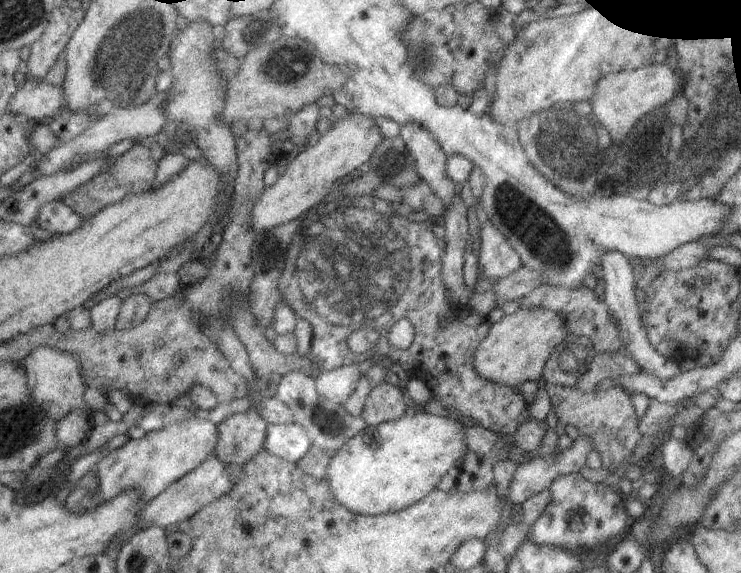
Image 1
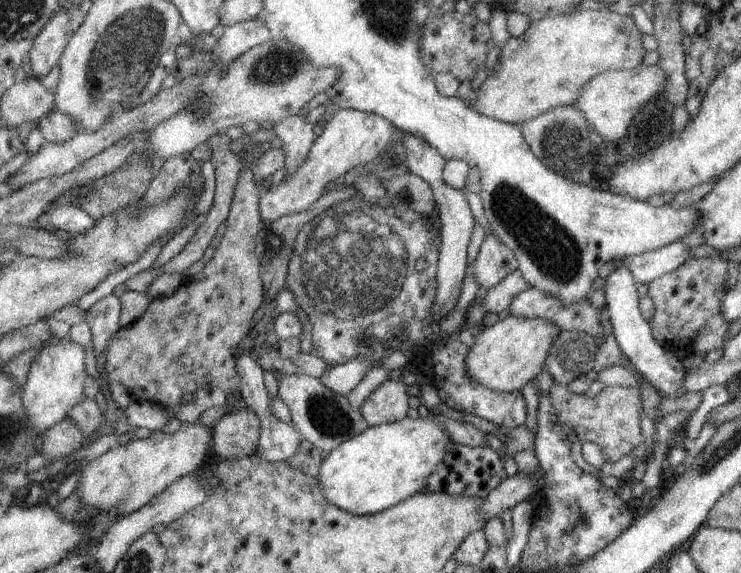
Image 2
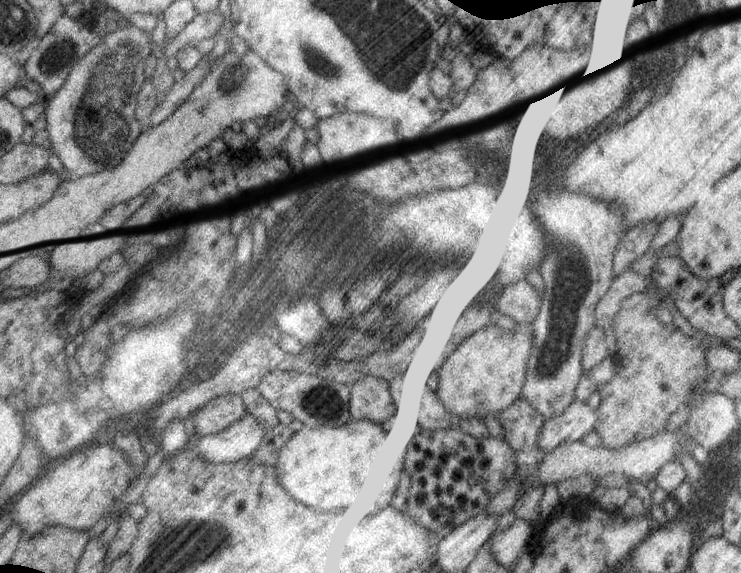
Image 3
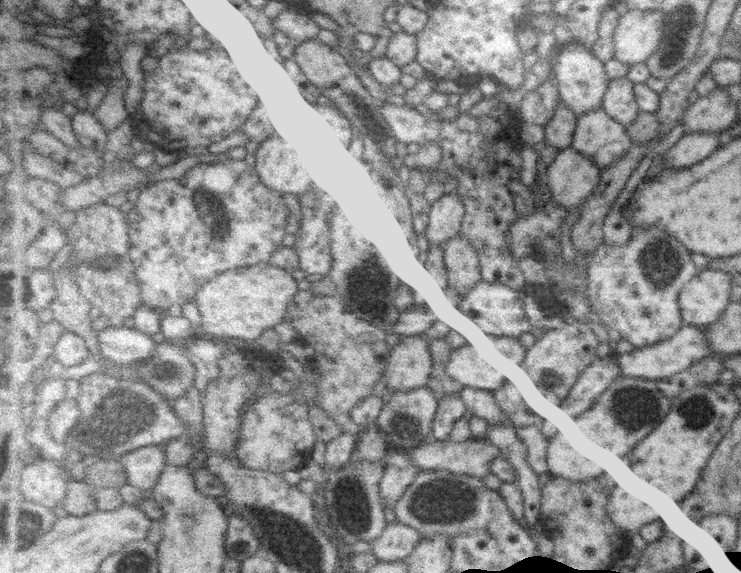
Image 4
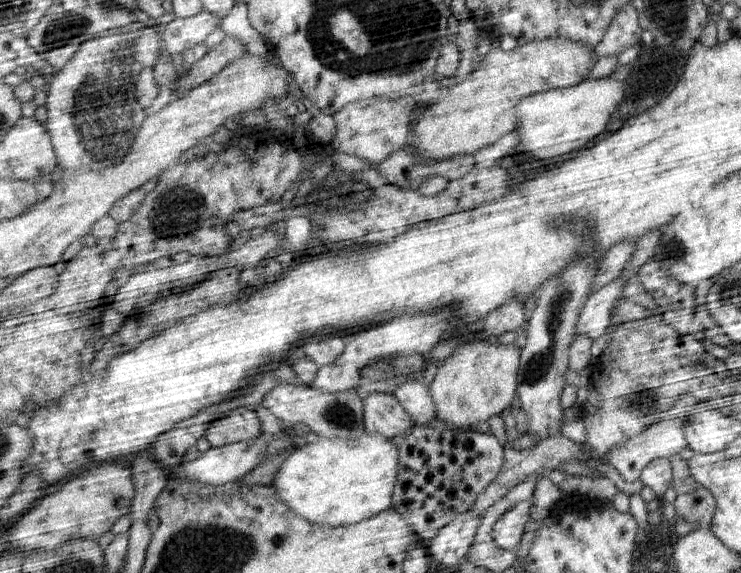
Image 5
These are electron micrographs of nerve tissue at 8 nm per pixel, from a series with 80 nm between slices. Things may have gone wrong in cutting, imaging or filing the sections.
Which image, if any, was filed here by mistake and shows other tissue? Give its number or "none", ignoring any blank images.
4

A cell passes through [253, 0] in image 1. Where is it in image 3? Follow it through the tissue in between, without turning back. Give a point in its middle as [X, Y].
[201, 26]

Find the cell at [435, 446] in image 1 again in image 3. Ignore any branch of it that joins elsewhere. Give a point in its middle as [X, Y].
[326, 469]

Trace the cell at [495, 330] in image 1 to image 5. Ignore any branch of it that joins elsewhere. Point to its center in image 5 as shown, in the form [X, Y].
[480, 379]

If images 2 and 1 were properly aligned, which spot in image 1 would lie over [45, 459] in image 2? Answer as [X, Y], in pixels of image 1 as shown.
[45, 459]

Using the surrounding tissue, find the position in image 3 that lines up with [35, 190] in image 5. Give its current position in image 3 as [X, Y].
[31, 199]

